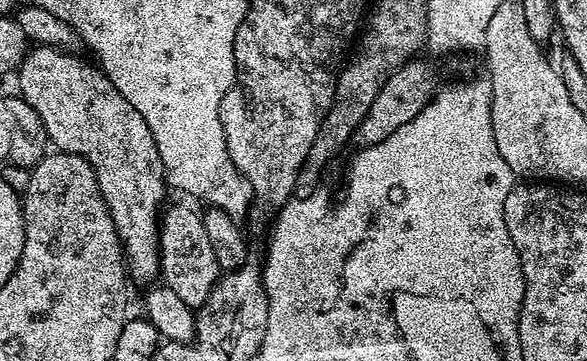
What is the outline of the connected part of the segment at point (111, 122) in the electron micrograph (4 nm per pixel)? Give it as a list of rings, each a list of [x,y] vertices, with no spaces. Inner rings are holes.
[[[39,45],[30,48],[25,54],[25,58],[21,60],[19,68],[16,70],[17,85],[19,88],[19,96],[28,103],[35,111],[35,115],[39,115],[39,119],[43,123],[46,135],[49,136],[50,142],[62,153],[74,153],[83,159],[87,159],[87,163],[91,163],[91,167],[95,171],[95,179],[99,183],[99,191],[105,200],[107,211],[111,215],[111,219],[115,223],[115,231],[121,240],[121,248],[125,250],[125,268],[128,276],[133,277],[137,281],[149,281],[145,283],[153,283],[158,280],[161,271],[161,252],[159,251],[159,239],[157,231],[159,228],[159,214],[162,212],[163,204],[161,200],[167,194],[167,186],[165,183],[165,168],[163,167],[163,159],[159,159],[159,147],[155,147],[155,139],[151,135],[151,127],[147,127],[147,119],[143,119],[143,115],[139,115],[139,111],[135,111],[135,107],[131,107],[131,103],[127,103],[127,99],[123,99],[123,95],[119,95],[119,91],[115,87],[115,83],[111,83],[111,79],[107,79],[107,75],[92,60],[84,61],[84,56],[67,53],[63,49],[56,49],[47,45]]]

